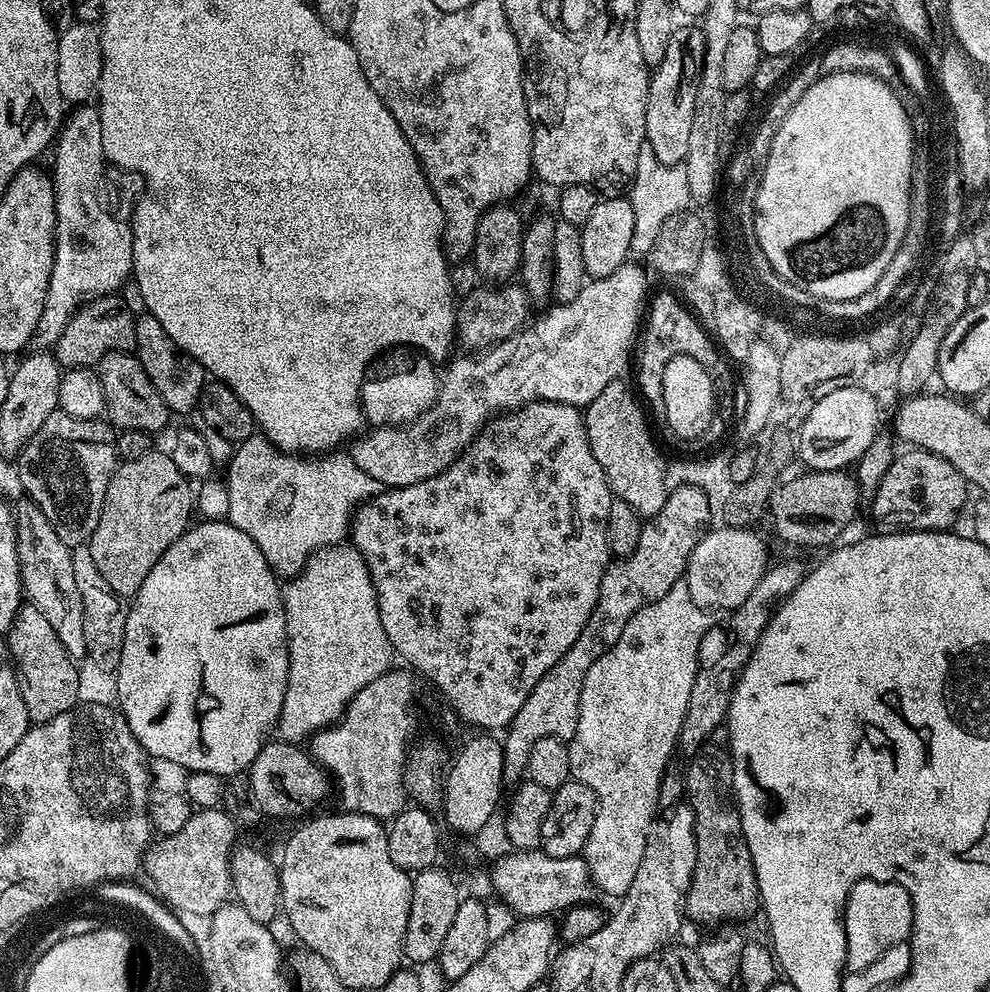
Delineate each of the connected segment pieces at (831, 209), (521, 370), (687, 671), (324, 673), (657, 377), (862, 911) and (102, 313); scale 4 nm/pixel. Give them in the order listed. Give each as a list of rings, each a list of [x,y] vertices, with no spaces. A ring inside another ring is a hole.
[[[862,72],[830,73],[821,75],[806,89],[774,134],[773,145],[760,173],[755,213],[756,236],[770,266],[793,289],[800,291],[801,288],[809,298],[848,300],[865,294],[881,278],[903,242],[905,227],[902,224],[902,206],[908,204],[908,139],[904,137],[901,110],[902,102],[890,90],[890,86],[883,84],[877,76],[868,76]]]
[[[625,262],[609,276],[589,279],[582,294],[578,294],[574,302],[553,303],[552,309],[545,316],[540,316],[537,320],[535,317],[531,323],[501,344],[473,355],[476,356],[473,360],[453,359],[447,365],[449,368],[443,369],[439,377],[443,392],[439,401],[434,404],[431,416],[403,427],[373,427],[368,430],[370,432],[365,431],[351,441],[350,455],[358,470],[370,474],[377,485],[385,489],[414,486],[424,479],[443,476],[454,461],[471,448],[489,421],[501,414],[515,412],[526,404],[533,404],[535,400],[573,404],[579,409],[594,402],[594,398],[598,398],[598,394],[602,394],[602,390],[610,386],[610,382],[618,379],[620,371],[627,366],[628,351],[631,348],[633,351],[634,341],[642,324],[642,313],[646,308],[644,272],[632,263]]]
[[[684,582],[678,583],[666,594],[662,594],[662,598],[658,598],[658,602],[650,602],[642,610],[638,610],[638,614],[634,614],[634,618],[630,618],[630,622],[626,622],[626,630],[622,630],[622,638],[618,638],[618,642],[614,647],[606,649],[598,658],[598,662],[594,662],[590,666],[590,670],[586,670],[586,678],[582,682],[582,694],[580,695],[578,726],[571,740],[567,741],[567,746],[570,754],[571,779],[580,780],[586,786],[590,786],[596,795],[596,818],[593,822],[593,828],[589,832],[589,838],[585,843],[582,855],[584,861],[588,863],[593,885],[599,891],[601,888],[606,895],[614,896],[613,898],[621,898],[626,894],[638,871],[639,863],[642,862],[647,836],[651,832],[652,823],[658,813],[660,781],[669,767],[667,764],[668,759],[672,756],[672,751],[675,753],[678,748],[682,718],[686,714],[686,706],[690,702],[690,690],[694,690],[694,682],[698,675],[696,667],[700,664],[700,643],[703,642],[704,635],[707,634],[708,627],[712,624],[712,618],[714,616],[711,611],[705,611],[694,604],[686,584]]]
[[[345,542],[335,548],[318,550],[308,559],[304,569],[283,585],[288,635],[288,681],[286,698],[282,698],[278,732],[285,741],[307,741],[315,732],[336,723],[354,694],[358,694],[362,686],[370,686],[372,676],[368,674],[387,672],[393,667],[394,651],[379,618],[379,600],[375,591],[368,589],[367,592],[360,585],[359,568],[364,563],[363,554],[351,543]],[[347,672],[368,673],[365,676],[344,676]]]
[[[668,292],[658,293],[653,300],[651,297],[646,308],[646,319],[642,324],[642,339],[638,344],[640,369],[636,372],[636,380],[640,383],[639,395],[645,401],[648,399],[652,403],[651,415],[653,417],[656,415],[656,418],[663,418],[666,414],[666,406],[662,402],[662,370],[666,370],[666,362],[670,362],[670,358],[689,356],[702,362],[704,369],[715,381],[717,393],[724,394],[732,388],[732,372],[728,369],[729,361],[718,351],[713,337],[709,335],[700,320],[689,311],[685,301],[681,297],[680,300]]]
[[[860,880],[845,897],[842,913],[844,929],[844,959],[848,972],[866,970],[886,950],[906,942],[912,933],[913,900],[904,886],[892,881]]]
[[[119,295],[98,296],[82,304],[66,322],[66,330],[58,338],[54,355],[61,369],[90,368],[111,352],[132,352],[136,316],[132,314]]]

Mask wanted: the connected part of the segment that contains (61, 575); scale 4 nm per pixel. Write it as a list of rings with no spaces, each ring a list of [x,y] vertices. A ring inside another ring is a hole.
[[[20,498],[20,501],[15,501],[14,511],[16,549],[23,595],[27,603],[34,605],[46,617],[46,622],[50,622],[54,634],[58,634],[58,642],[66,646],[66,654],[71,656],[73,661],[83,661],[88,655],[86,630],[82,627],[82,594],[78,594],[78,581],[74,579],[72,548],[64,544],[62,538],[58,538],[50,518],[42,514],[42,510],[34,501]]]

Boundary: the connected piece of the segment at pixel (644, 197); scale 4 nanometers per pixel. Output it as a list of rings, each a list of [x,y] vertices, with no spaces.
[[[647,142],[642,146],[638,154],[636,180],[628,190],[628,199],[634,207],[635,218],[634,237],[631,239],[633,255],[649,255],[666,218],[670,218],[670,214],[685,211],[691,205],[690,179],[692,178],[687,169],[658,162],[653,148]]]

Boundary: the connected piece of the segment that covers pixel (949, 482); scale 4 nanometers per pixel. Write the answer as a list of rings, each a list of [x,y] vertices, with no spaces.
[[[904,450],[900,457],[889,466],[884,472],[884,477],[880,480],[880,485],[876,488],[876,497],[872,500],[872,520],[876,523],[875,531],[883,534],[886,532],[942,532],[953,527],[952,524],[960,516],[960,511],[964,508],[964,503],[968,500],[968,492],[970,493],[970,485],[962,474],[958,474],[958,470],[954,470],[954,466],[950,462],[946,462],[942,458],[935,456],[933,452],[925,452],[923,450]]]

